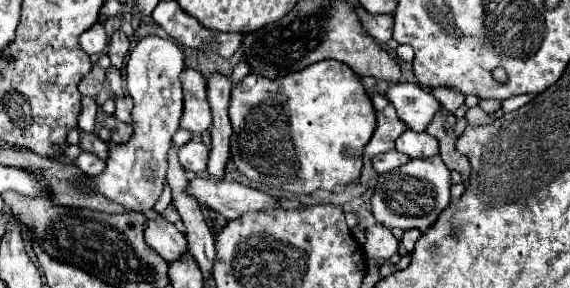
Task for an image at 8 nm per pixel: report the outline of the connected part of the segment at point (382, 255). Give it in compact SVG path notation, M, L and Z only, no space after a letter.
M378 224L378 226L372 226L366 230L364 252L368 258L388 260L396 250L398 250L398 240L394 238L394 234L388 228Z

